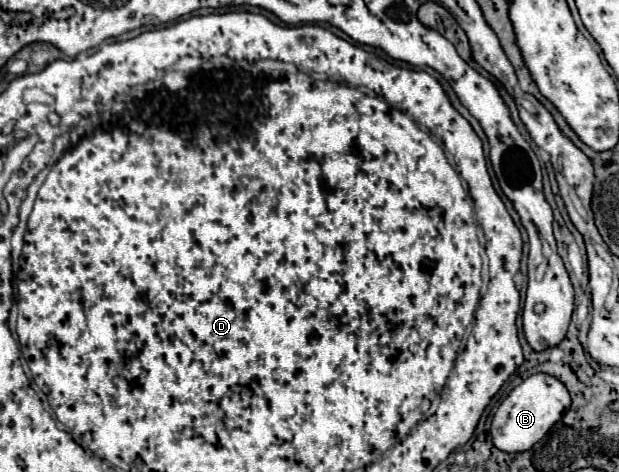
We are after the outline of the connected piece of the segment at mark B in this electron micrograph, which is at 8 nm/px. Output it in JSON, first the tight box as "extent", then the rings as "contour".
{"extent":[492,374,570,452],"contour":[[[532,374],[520,386],[516,386],[508,398],[500,404],[492,420],[492,442],[502,452],[524,452],[530,450],[564,414],[570,406],[570,394],[566,386],[548,374]]]}

